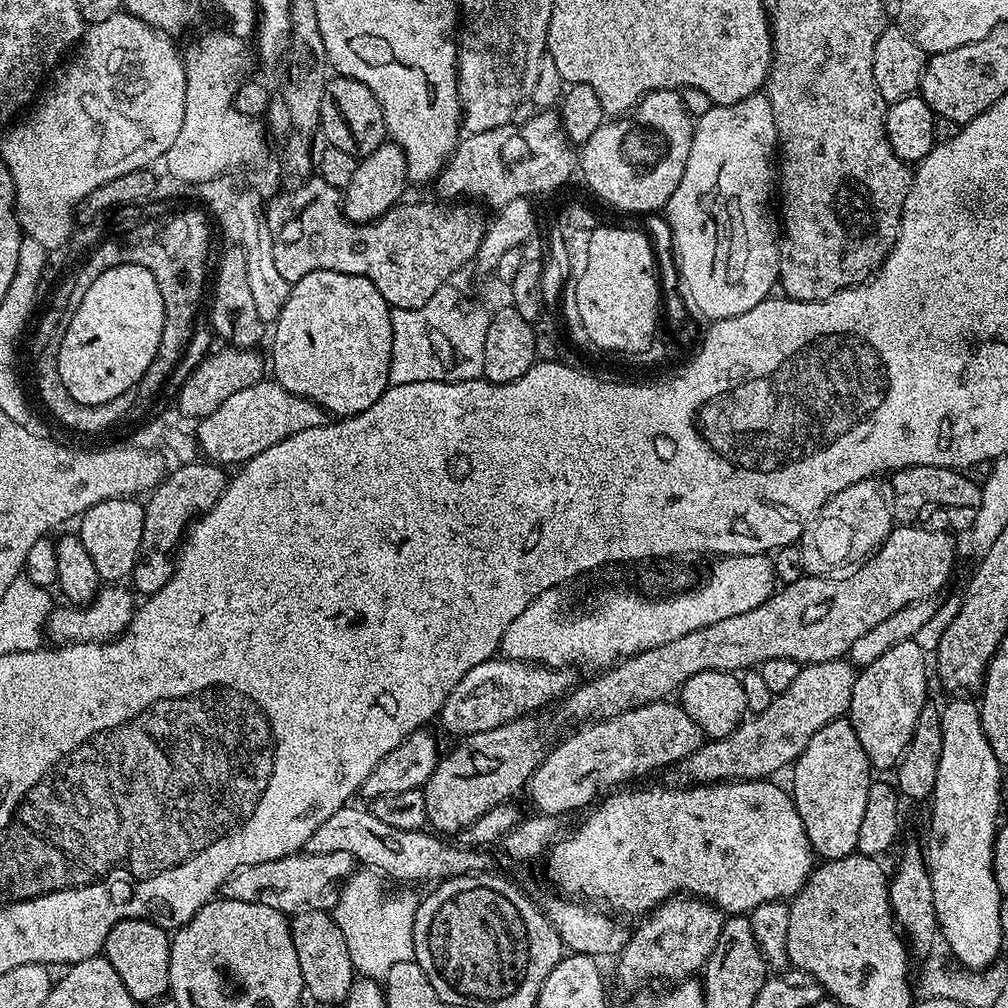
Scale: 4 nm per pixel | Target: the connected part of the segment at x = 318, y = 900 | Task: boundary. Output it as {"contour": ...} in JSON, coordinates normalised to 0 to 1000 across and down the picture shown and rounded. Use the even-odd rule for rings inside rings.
{"contour":[[[331,843],[331,847],[308,847],[297,844],[288,849],[272,851],[272,855],[252,855],[252,859],[236,859],[228,871],[218,880],[217,888],[232,895],[252,895],[256,899],[268,899],[283,907],[293,907],[305,901],[324,905],[337,894],[337,883],[349,868],[355,855],[343,843]]]}

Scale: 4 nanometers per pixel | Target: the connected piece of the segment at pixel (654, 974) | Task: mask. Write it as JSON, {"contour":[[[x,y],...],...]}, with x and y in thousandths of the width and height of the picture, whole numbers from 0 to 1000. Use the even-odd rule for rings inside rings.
{"contour":[[[680,886],[665,889],[642,906],[626,924],[622,938],[613,946],[611,968],[614,976],[629,984],[645,972],[674,974],[693,965],[707,945],[716,925],[719,908],[705,894]]]}

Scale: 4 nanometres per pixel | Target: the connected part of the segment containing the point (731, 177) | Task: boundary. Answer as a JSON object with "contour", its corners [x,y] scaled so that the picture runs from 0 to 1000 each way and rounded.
{"contour":[[[751,93],[736,97],[736,101],[709,104],[689,120],[681,169],[677,169],[677,181],[673,181],[669,192],[665,192],[661,211],[663,226],[667,229],[667,250],[671,253],[671,266],[679,285],[677,293],[702,319],[748,308],[752,300],[767,293],[766,285],[771,285],[774,276],[774,239],[772,218],[768,213],[768,156],[771,151],[768,109],[761,94]]]}

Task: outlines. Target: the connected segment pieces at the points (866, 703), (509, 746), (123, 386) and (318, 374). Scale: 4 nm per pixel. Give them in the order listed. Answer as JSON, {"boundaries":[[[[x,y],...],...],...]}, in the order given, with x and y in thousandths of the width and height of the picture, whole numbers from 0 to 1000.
{"boundaries":[[[[909,633],[891,637],[891,641],[879,645],[875,653],[856,660],[847,677],[840,713],[845,715],[847,728],[851,728],[851,736],[855,736],[855,744],[859,744],[859,752],[866,763],[888,763],[905,734],[911,708],[915,708],[915,700],[922,697],[923,659],[917,656],[913,637]]],[[[531,709],[516,710],[513,714],[502,716],[490,724],[475,726],[469,730],[459,731],[456,738],[448,747],[438,749],[437,755],[433,757],[431,768],[421,778],[421,791],[423,792],[423,808],[425,817],[434,826],[454,827],[462,819],[470,815],[470,812],[478,812],[482,804],[486,804],[495,798],[505,797],[512,789],[521,785],[523,776],[530,768],[532,761],[540,755],[546,745],[546,737],[540,731],[540,718]]],[[[115,263],[113,268],[105,268],[105,272],[100,272],[92,281],[85,294],[81,297],[81,302],[77,308],[73,308],[73,315],[69,315],[69,323],[65,323],[65,331],[62,335],[60,346],[58,347],[58,372],[62,375],[62,380],[65,387],[69,389],[69,395],[85,401],[95,401],[109,399],[111,395],[119,391],[124,391],[125,387],[134,385],[139,380],[140,375],[145,371],[149,359],[153,358],[153,351],[157,348],[158,335],[162,329],[163,301],[161,292],[157,288],[157,281],[153,278],[153,272],[149,268],[142,267],[141,264],[135,263]]],[[[316,266],[312,272],[304,272],[304,276],[293,279],[284,296],[284,304],[280,304],[280,312],[276,312],[269,326],[268,337],[269,333],[268,369],[274,380],[310,397],[330,414],[353,413],[367,407],[387,383],[389,306],[381,299],[371,280],[361,274]]]]}

